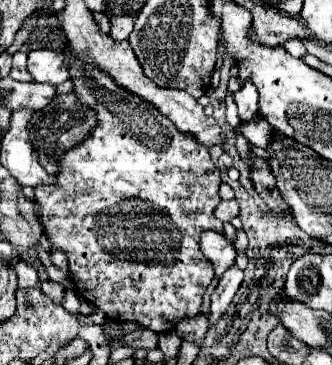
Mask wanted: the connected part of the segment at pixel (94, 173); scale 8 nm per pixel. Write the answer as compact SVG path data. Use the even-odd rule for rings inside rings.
M44 29L42 31L44 35L44 41L42 45L46 49L52 49L56 53L62 53L66 59L68 59L68 69L70 69L70 77L72 77L72 83L74 83L74 93L78 97L78 103L92 109L96 113L96 125L90 129L90 135L86 139L82 139L78 145L74 145L72 149L68 149L60 161L58 161L58 173L54 175L56 177L56 183L50 183L50 185L38 185L34 189L36 193L36 201L40 203L40 221L42 221L42 227L46 231L46 237L66 253L68 257L68 263L70 263L70 277L76 285L76 291L80 293L80 297L84 301L90 301L94 303L98 309L102 309L106 313L108 319L114 319L114 321L136 321L140 323L142 327L146 329L152 329L156 333L164 333L164 331L174 331L178 321L186 319L186 317L196 317L202 309L202 295L206 291L206 287L210 285L212 277L214 277L214 267L212 263L202 255L200 247L198 247L198 241L200 241L200 233L206 231L206 229L216 229L216 231L222 231L222 221L218 221L214 217L214 207L218 205L220 197L218 197L218 187L220 187L220 173L216 169L216 165L212 163L212 157L208 153L206 147L202 147L196 137L192 137L192 133L184 135L182 131L176 129L176 125L170 121L170 119L164 119L164 115L160 115L160 111L144 101L142 97L122 89L110 75L106 75L104 69L100 69L96 63L88 63L84 59L80 59L78 55L74 55L70 51L70 41L66 37L62 37L58 31L52 31L52 29Z

